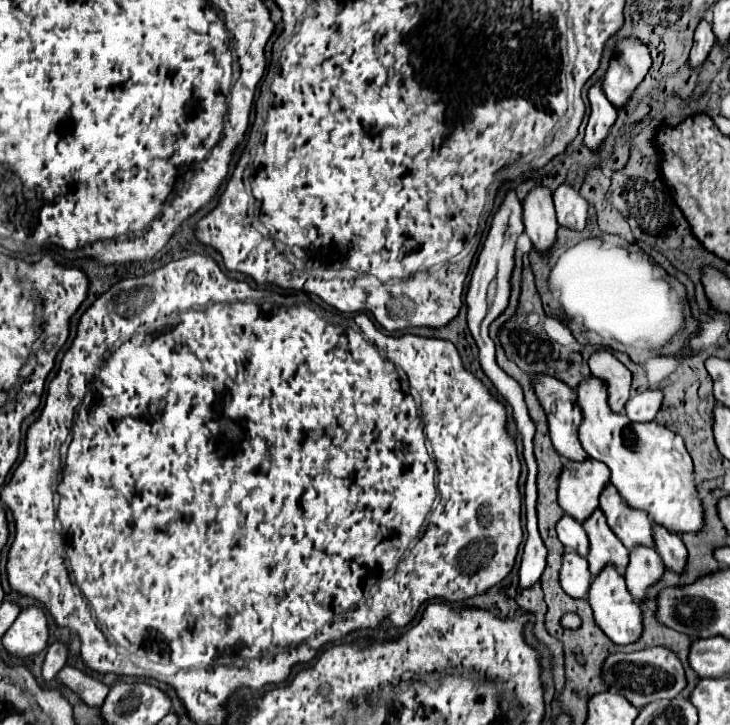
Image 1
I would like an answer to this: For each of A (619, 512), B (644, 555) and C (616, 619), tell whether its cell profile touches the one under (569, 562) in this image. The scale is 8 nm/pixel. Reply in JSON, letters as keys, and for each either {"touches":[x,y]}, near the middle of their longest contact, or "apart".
{"A":"apart","B":"apart","C":{"touches":[588,588]}}

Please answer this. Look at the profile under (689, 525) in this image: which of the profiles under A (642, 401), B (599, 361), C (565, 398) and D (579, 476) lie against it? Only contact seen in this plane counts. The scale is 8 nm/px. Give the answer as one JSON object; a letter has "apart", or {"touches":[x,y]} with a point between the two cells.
{"A":{"touches":[636,421]},"B":{"touches":[607,393]},"C":{"touches":[579,424]},"D":{"touches":[604,464]}}

